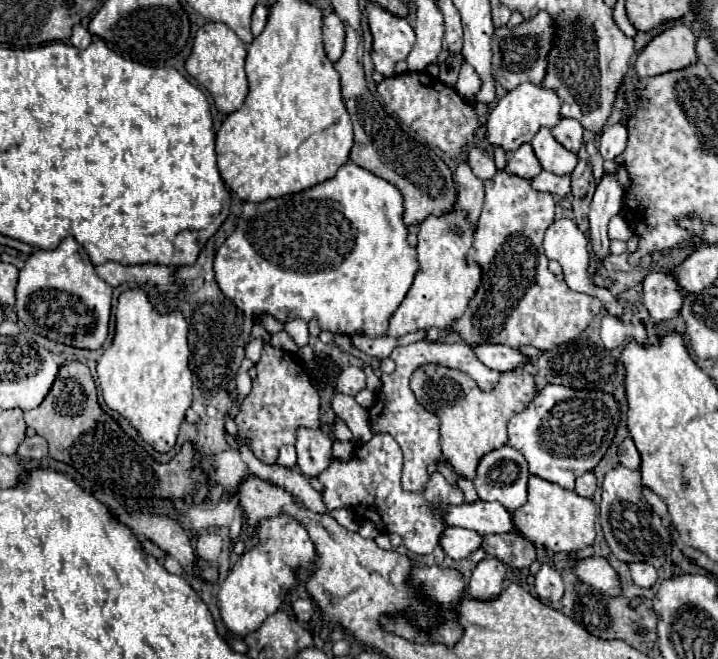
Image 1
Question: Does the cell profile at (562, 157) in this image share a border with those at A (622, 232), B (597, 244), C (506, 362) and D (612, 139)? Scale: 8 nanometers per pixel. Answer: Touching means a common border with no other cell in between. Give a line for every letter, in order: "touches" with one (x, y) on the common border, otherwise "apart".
A: apart
B: apart
C: apart
D: apart

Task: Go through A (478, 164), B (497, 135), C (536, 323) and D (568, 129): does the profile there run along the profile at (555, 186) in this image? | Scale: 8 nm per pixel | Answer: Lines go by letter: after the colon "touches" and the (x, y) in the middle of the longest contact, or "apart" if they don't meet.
A: apart
B: apart
C: touches (541, 191)
D: apart

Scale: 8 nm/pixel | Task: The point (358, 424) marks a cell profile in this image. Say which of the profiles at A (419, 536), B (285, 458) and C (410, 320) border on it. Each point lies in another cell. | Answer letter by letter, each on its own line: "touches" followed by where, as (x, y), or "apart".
A: touches (366, 442)
B: apart
C: apart

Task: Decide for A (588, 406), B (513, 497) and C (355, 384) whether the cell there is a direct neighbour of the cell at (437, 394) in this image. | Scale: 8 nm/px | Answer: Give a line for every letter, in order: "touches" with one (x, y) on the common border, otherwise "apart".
A: touches (518, 413)
B: touches (482, 457)
C: apart

